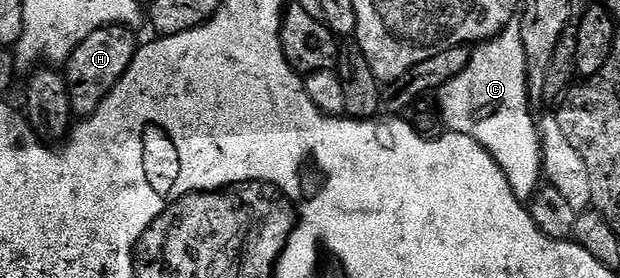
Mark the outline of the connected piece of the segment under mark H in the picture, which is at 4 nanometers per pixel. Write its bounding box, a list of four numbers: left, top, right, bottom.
[66,26,138,116]

